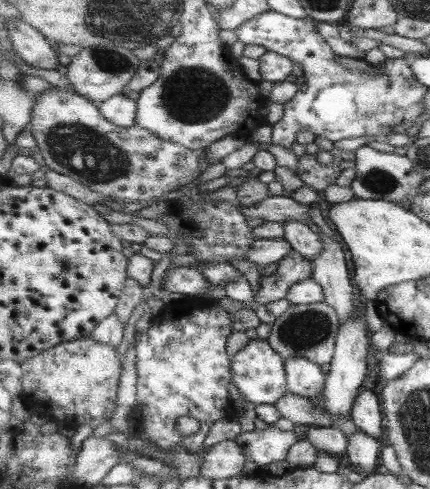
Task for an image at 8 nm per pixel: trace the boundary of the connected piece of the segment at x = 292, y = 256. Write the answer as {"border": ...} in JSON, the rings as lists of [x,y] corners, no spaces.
{"border":[[[291,248],[282,261],[278,262],[275,274],[260,281],[256,301],[258,304],[267,305],[287,298],[291,287],[312,278],[313,274],[311,260],[301,255],[295,248]]]}

